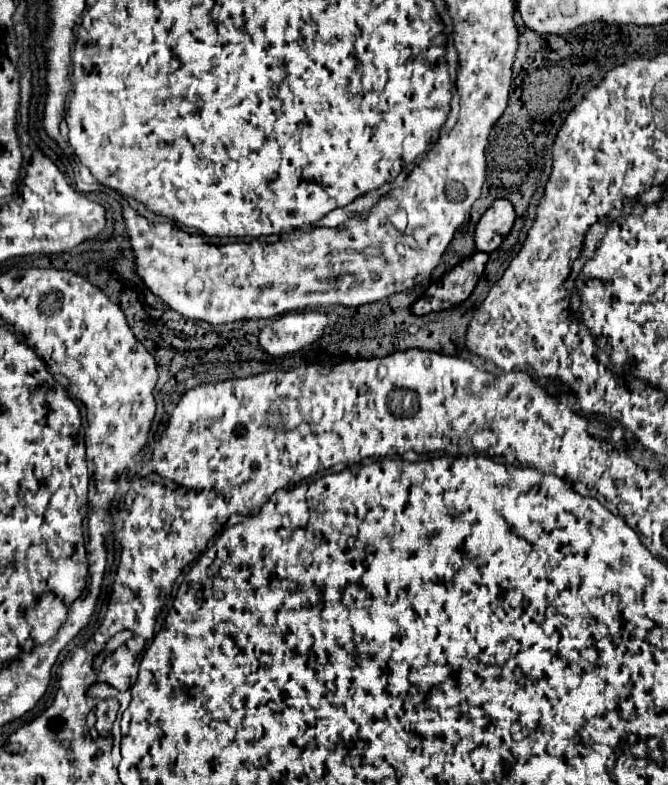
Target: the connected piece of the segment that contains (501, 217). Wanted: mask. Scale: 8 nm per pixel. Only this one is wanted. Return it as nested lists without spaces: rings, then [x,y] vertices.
[[[496,200],[476,226],[476,248],[480,252],[494,252],[510,234],[516,222],[514,206],[508,200]]]

